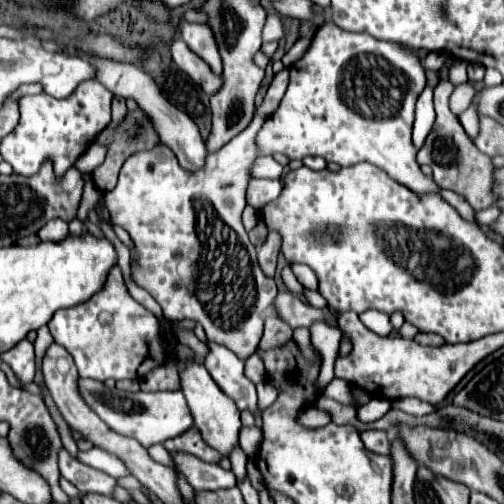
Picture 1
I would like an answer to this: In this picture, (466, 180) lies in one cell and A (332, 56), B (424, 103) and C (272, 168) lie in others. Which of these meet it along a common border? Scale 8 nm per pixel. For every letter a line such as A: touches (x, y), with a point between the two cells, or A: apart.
A: touches (416, 159)
B: touches (434, 119)
C: apart

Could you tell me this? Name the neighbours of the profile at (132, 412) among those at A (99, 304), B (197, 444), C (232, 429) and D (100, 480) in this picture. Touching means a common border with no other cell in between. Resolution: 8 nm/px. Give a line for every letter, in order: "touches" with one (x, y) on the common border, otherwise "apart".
A: touches (91, 378)
B: touches (178, 435)
C: touches (186, 404)
D: apart

